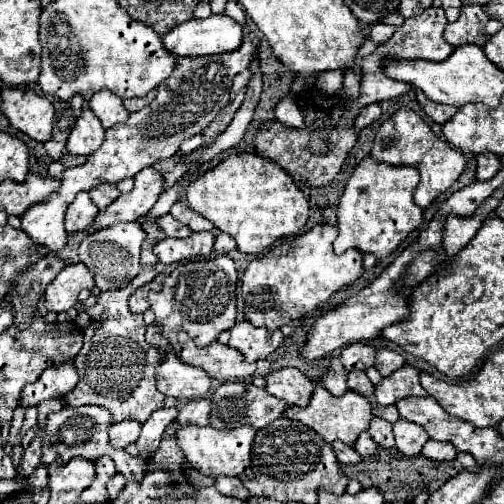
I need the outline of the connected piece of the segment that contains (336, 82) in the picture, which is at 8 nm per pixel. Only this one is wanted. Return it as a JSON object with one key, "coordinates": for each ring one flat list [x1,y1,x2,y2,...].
{"coordinates":[[343,69,329,71,329,73,319,73,319,77,315,81,315,87,329,93,329,95,339,91,343,87]]}

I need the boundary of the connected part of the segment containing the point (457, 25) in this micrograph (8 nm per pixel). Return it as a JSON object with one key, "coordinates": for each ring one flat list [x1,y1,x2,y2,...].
{"coordinates":[[463,5,459,19,445,27,445,39,447,39,447,43,451,43,455,47,461,47,467,43,483,47,487,21,489,21,489,17,485,15,481,5]]}

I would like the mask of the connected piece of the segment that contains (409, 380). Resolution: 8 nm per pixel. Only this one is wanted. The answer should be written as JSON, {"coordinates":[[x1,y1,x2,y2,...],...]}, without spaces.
{"coordinates":[[405,365,397,369,393,375,385,377,381,385,377,385,375,397,381,405,395,405,395,401,405,397,427,397,429,393,421,387,417,379,417,369]]}

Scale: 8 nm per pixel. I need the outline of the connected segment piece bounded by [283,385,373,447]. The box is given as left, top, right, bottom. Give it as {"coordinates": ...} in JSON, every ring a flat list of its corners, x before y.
{"coordinates":[[317,385,315,387,315,393,311,397,311,403,301,409,301,407,289,407,283,417,289,417,289,419,295,419,295,421,301,421,305,423,307,427,315,429,327,443,333,443,333,441,343,441,345,445,355,445,357,437,369,429,369,423,373,419,373,413,371,413,371,403,367,397,363,397,361,393,357,391,347,391,343,397,333,397,323,385]]}

